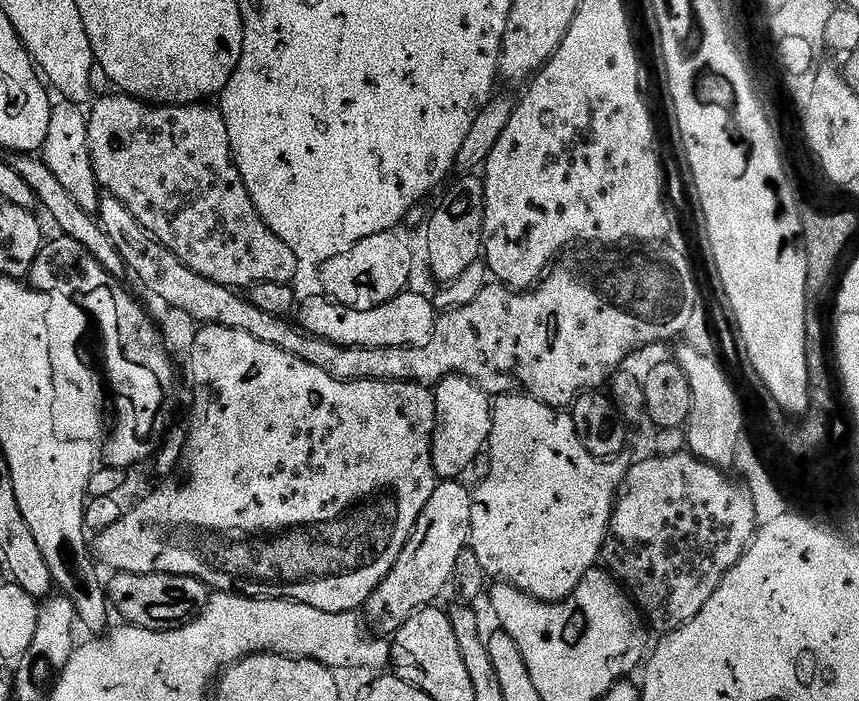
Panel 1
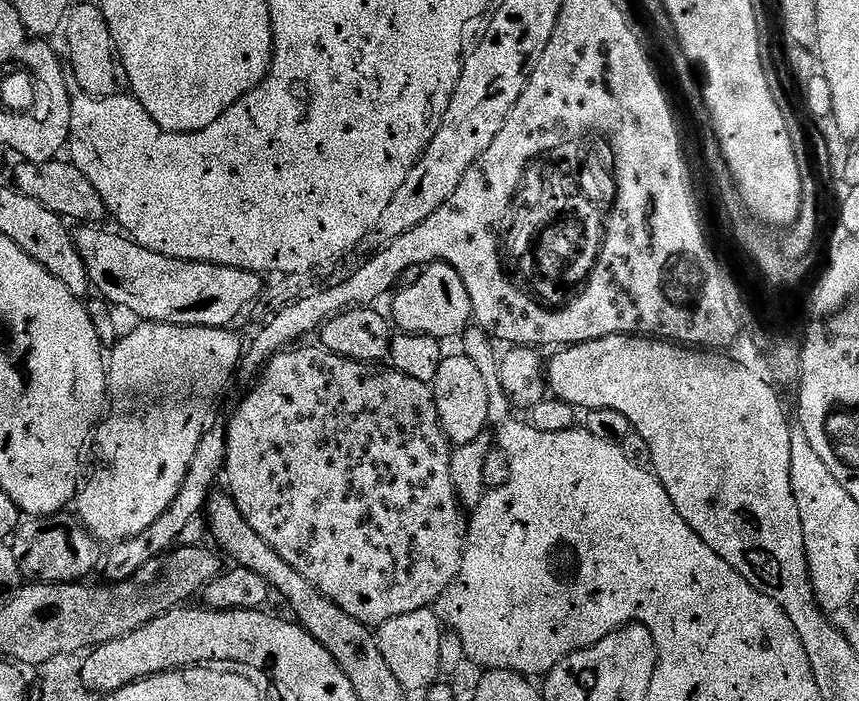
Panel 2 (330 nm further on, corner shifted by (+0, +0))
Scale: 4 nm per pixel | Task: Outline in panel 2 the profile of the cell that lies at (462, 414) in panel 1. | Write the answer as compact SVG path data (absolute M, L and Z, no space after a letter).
M463 354L445 355L430 387L436 398L440 425L449 444L459 446L485 435L489 427L488 416L494 412L494 396L490 391L490 381L481 377L481 372L470 358Z

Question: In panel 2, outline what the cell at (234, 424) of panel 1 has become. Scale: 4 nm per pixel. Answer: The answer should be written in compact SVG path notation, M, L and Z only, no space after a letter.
M304 346L275 353L255 377L256 385L241 398L232 417L226 420L223 475L226 480L228 476L226 488L232 501L236 503L238 510L242 510L242 518L246 518L250 526L254 526L254 534L258 534L258 538L265 540L281 558L290 562L290 566L294 566L294 570L298 570L298 574L302 574L302 578L306 578L310 586L330 598L330 602L342 606L342 610L346 610L350 618L358 618L358 622L369 626L379 626L390 618L398 618L398 614L410 614L414 610L435 605L437 598L452 585L462 564L468 522L462 505L456 498L454 482L450 482L453 445L449 444L440 425L436 398L431 387L388 366L347 360L319 346L300 347Z

